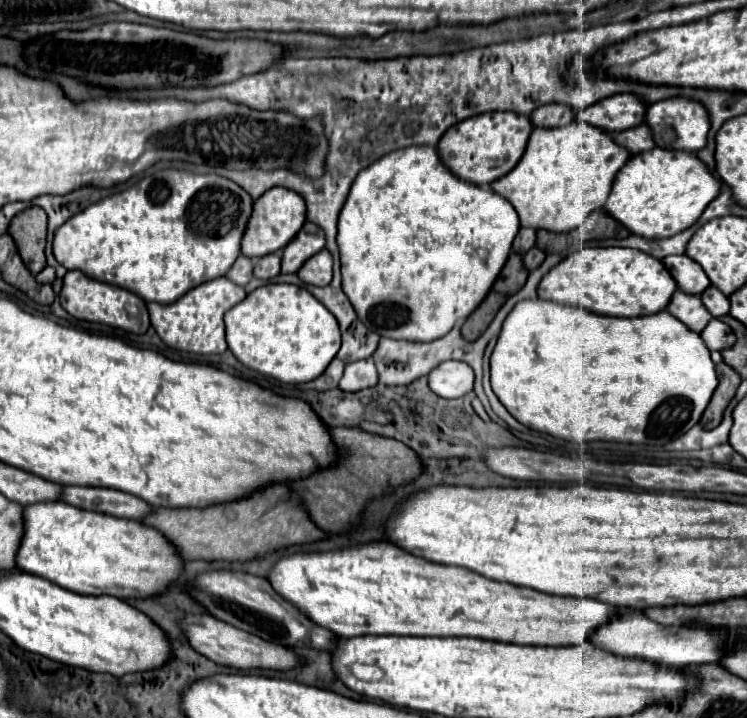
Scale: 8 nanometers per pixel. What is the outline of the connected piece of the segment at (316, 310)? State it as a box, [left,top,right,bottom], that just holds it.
[226,283,340,383]

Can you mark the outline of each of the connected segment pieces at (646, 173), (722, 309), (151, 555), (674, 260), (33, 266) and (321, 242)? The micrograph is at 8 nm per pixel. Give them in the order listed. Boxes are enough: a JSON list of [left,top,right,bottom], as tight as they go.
[[604,147,720,239],[700,285,730,317],[16,501,182,599],[662,255,710,295],[8,207,48,275],[282,223,326,273]]

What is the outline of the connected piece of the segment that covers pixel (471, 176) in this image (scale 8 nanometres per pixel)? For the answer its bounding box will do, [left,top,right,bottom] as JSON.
[438,111,534,185]

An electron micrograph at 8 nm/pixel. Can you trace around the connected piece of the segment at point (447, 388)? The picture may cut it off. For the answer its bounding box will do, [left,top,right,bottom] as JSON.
[428,361,474,399]

